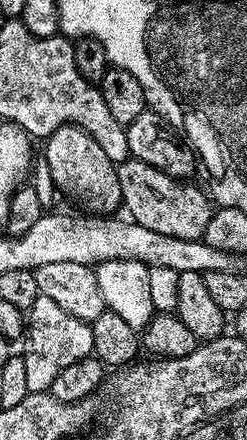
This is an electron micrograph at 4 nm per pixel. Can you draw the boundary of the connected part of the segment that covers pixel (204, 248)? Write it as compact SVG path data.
M43 214L40 221L36 221L28 231L30 239L34 239L34 235L42 239L42 251L46 251L46 255L42 255L42 265L75 262L94 267L110 260L136 260L150 268L176 269L179 274L205 274L208 271L225 271L228 267L228 256L201 240L165 236L133 221L118 221L116 217L79 215L72 219L55 215Z

